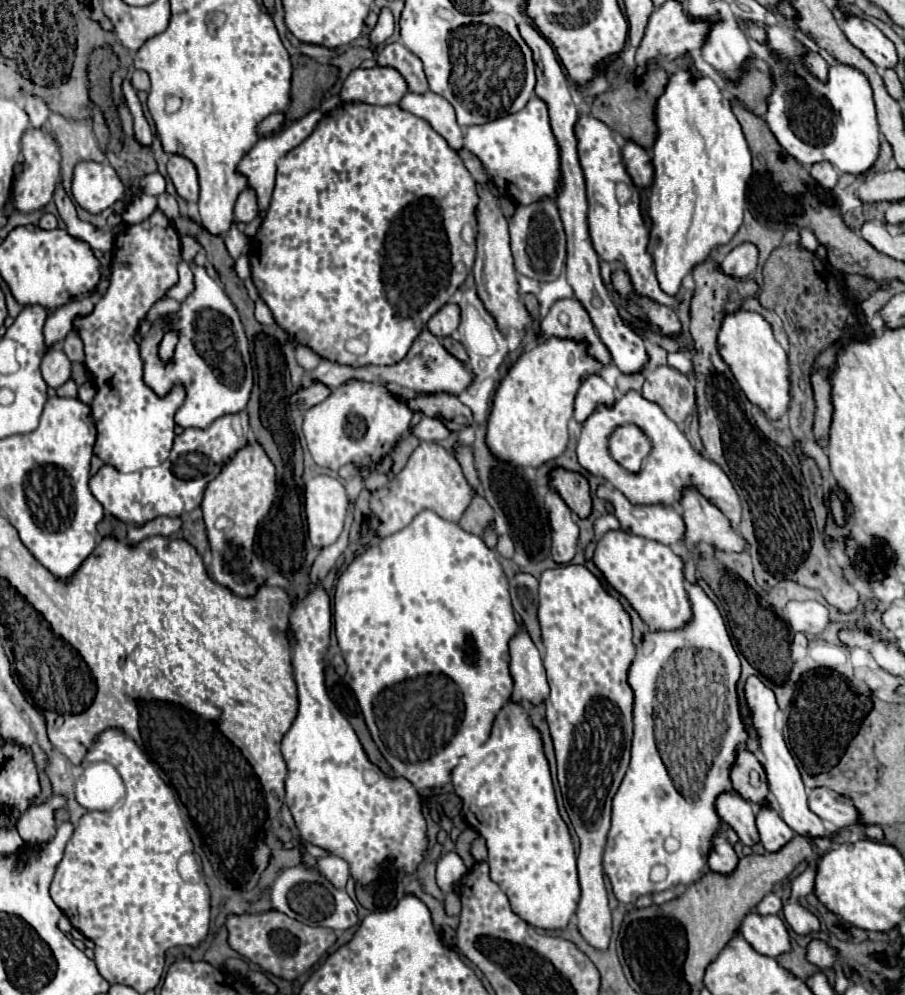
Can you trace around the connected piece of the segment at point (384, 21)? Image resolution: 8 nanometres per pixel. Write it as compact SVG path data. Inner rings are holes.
M381 9L377 25L375 25L375 29L369 33L369 43L371 43L373 47L383 45L383 43L393 35L393 27L395 27L395 21L393 21L391 11L389 11L389 9Z

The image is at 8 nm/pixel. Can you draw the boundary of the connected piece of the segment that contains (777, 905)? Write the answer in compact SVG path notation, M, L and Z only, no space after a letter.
M769 893L759 905L757 905L757 913L759 915L777 915L779 911L781 911L781 907L783 907L783 903L781 903L781 899L777 897L777 895L773 895L773 893Z

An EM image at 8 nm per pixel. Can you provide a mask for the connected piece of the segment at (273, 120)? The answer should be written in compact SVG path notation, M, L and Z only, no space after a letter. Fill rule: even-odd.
M273 113L273 115L265 117L265 119L259 123L259 135L265 137L265 135L277 133L277 131L281 129L281 125L283 125L283 119L285 119L283 113Z

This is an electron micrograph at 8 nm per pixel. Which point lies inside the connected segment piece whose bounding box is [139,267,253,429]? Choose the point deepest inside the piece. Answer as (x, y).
(211, 360)

